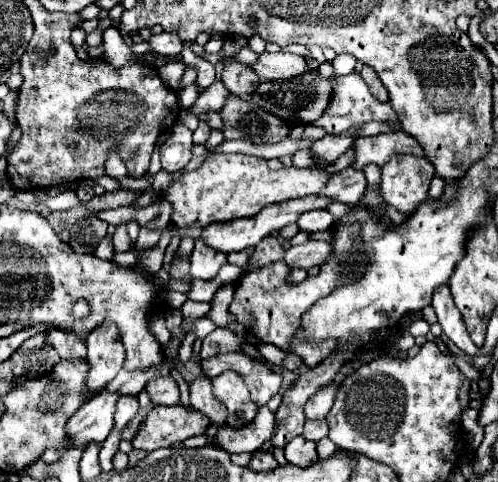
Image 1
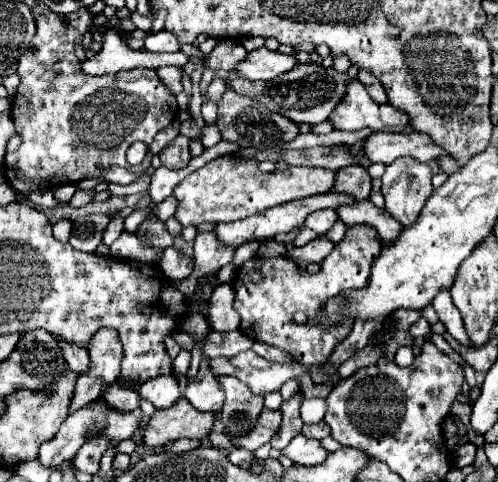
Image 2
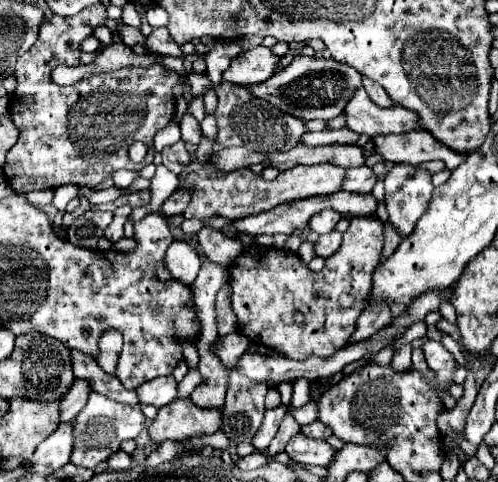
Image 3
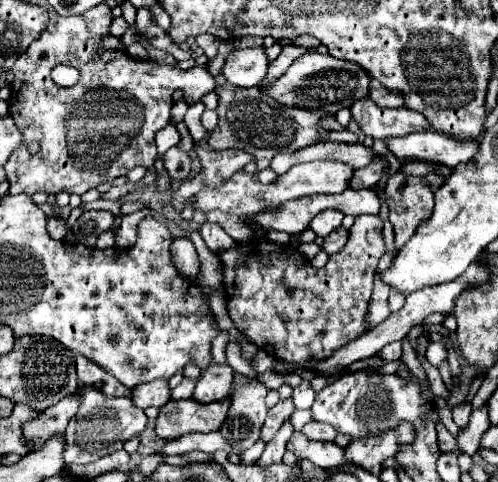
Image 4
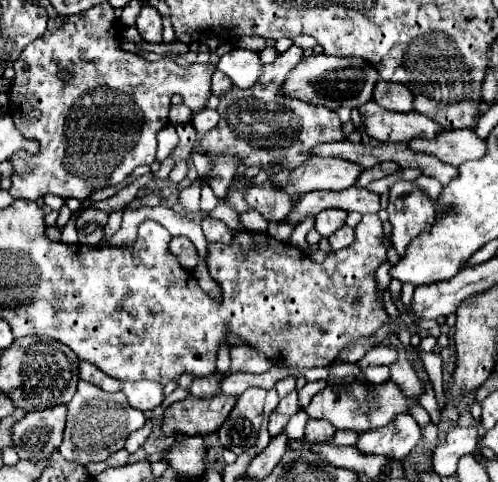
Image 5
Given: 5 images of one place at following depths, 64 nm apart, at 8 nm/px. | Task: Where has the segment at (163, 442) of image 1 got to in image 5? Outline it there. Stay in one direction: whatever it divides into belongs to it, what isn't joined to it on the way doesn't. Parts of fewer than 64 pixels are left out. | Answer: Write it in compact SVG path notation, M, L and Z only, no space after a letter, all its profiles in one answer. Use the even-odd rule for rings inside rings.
M218 394L212 398L188 396L186 400L174 402L164 410L164 420L160 428L164 434L206 436L220 428L234 404L236 396L226 394Z

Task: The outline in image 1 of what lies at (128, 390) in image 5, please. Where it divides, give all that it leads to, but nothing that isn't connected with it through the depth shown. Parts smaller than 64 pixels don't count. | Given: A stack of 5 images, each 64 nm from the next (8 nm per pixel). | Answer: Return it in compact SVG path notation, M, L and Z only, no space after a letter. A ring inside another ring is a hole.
M160 376L146 384L146 390L154 404L172 406L178 402L178 382L172 376Z

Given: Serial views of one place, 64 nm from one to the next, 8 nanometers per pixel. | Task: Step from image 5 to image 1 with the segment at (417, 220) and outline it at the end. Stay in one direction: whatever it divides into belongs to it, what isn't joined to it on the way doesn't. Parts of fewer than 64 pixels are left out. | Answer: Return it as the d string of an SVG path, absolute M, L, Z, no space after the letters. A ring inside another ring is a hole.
M408 154L392 156L392 160L388 160L388 164L382 166L382 194L386 204L398 208L402 214L412 214L416 206L424 198L428 198L428 186L432 178L434 178L434 166L430 164L428 158L408 156Z

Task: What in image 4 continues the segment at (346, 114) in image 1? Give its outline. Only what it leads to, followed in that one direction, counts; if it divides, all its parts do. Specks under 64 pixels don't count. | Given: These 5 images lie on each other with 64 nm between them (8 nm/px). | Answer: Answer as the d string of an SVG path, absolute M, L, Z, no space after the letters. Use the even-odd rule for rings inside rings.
M370 98L356 100L350 112L360 130L366 136L378 140L384 140L388 136L408 136L416 130L428 128L428 122L420 112L408 108L380 108Z

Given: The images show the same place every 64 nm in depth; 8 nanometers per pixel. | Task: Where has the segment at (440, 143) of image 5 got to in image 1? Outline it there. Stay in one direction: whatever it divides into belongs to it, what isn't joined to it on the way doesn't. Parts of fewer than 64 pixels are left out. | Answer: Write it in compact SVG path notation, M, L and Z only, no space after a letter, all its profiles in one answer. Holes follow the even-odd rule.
M390 132L390 134L378 134L378 136L364 136L354 142L354 162L352 168L360 170L366 164L378 164L382 166L388 162L390 154L416 154L424 156L420 144L408 136L406 132Z

